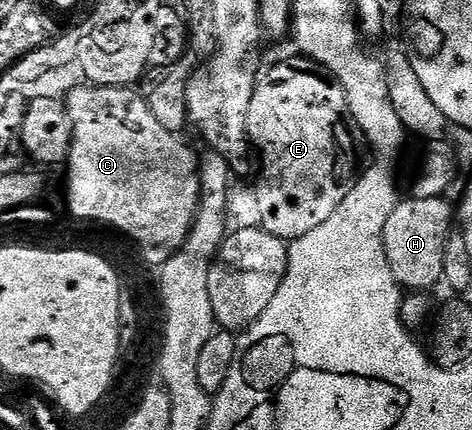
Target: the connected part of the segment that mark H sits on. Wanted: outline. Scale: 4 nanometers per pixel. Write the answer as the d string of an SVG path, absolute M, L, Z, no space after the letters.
M447 198L418 199L397 202L394 213L386 221L384 230L384 252L396 282L409 292L432 289L444 277L442 261L448 237L453 230L452 207Z

